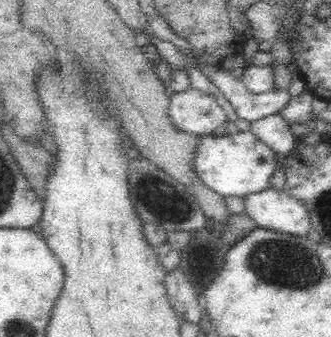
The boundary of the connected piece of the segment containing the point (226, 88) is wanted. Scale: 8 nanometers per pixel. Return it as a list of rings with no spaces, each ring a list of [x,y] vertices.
[[[199,54],[195,55],[197,67],[229,100],[238,119],[257,121],[269,114],[281,113],[291,100],[287,90],[273,89],[262,93],[252,93],[238,78],[238,72],[212,70]]]

